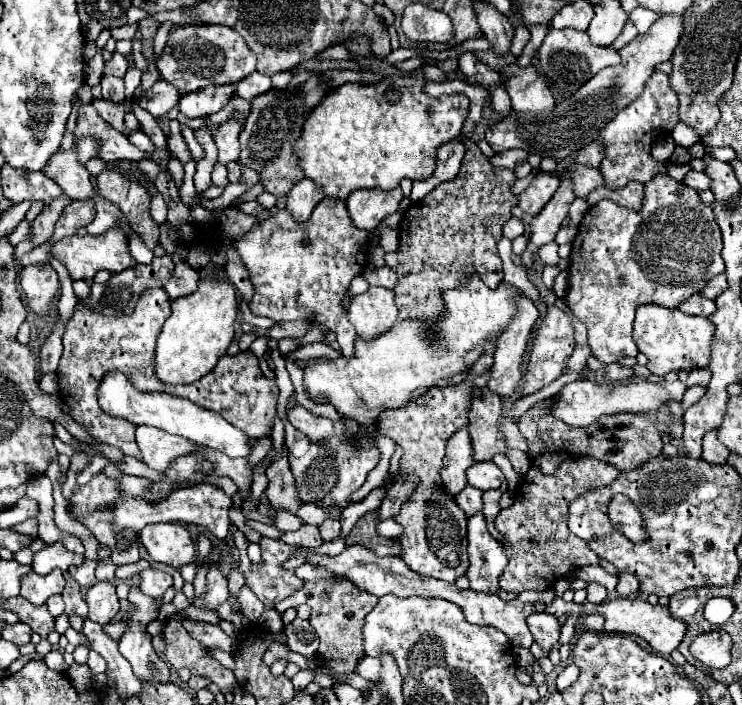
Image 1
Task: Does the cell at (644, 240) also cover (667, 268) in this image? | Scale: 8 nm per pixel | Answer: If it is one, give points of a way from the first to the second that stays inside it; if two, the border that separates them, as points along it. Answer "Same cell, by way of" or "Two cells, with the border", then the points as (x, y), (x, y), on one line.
Same cell, by way of (664, 269)

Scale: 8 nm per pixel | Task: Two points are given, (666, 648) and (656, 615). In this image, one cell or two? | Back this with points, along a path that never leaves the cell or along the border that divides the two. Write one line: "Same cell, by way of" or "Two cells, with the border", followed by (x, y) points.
Same cell, by way of (663, 630)

